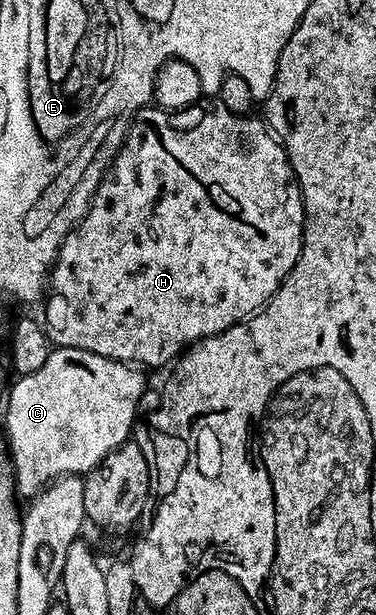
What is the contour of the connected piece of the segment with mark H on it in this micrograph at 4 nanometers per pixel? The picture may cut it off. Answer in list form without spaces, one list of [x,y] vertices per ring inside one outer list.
[[[147,105],[134,114],[117,157],[106,168],[106,174],[90,199],[86,216],[71,229],[68,237],[64,237],[54,266],[50,269],[48,286],[44,292],[44,326],[46,336],[54,347],[84,349],[100,357],[137,365],[142,369],[162,367],[165,363],[173,364],[198,340],[219,335],[232,325],[249,319],[278,292],[278,286],[286,280],[302,252],[302,190],[298,188],[298,180],[292,177],[286,150],[261,118],[253,119],[250,115],[229,111],[221,105],[215,107],[215,114],[204,116],[191,131],[177,131],[170,124],[171,116],[154,105]]]

